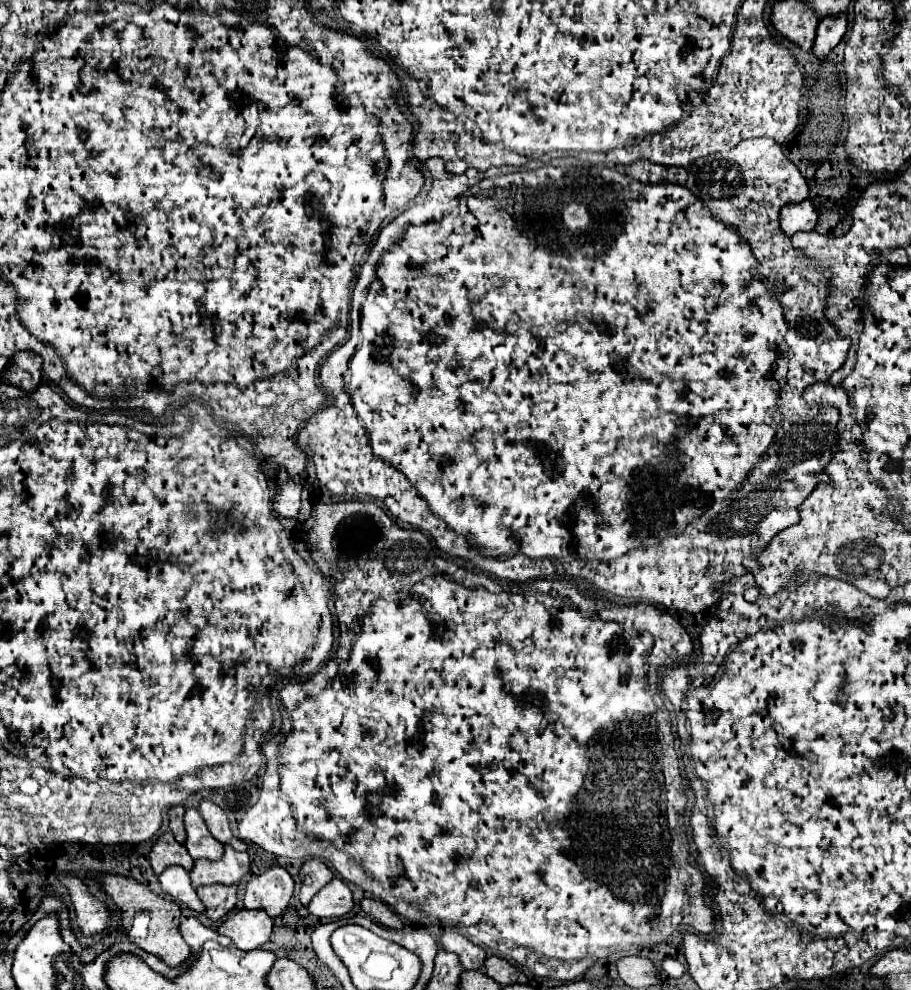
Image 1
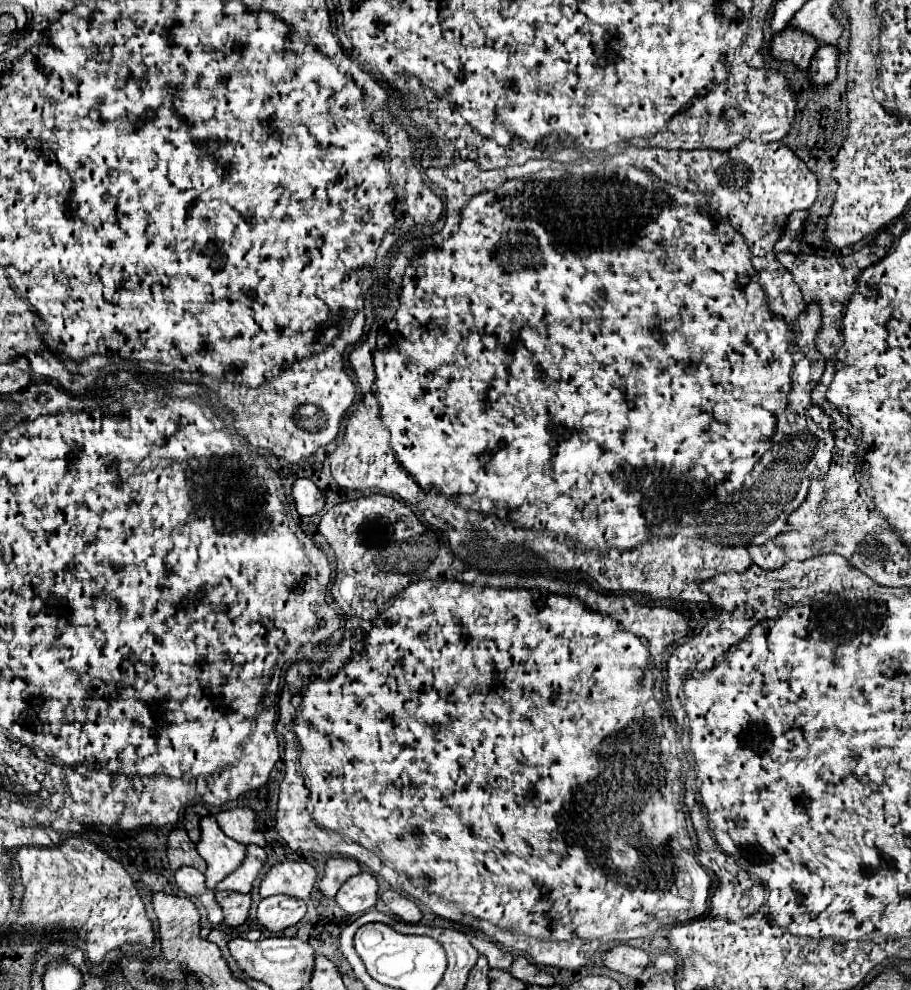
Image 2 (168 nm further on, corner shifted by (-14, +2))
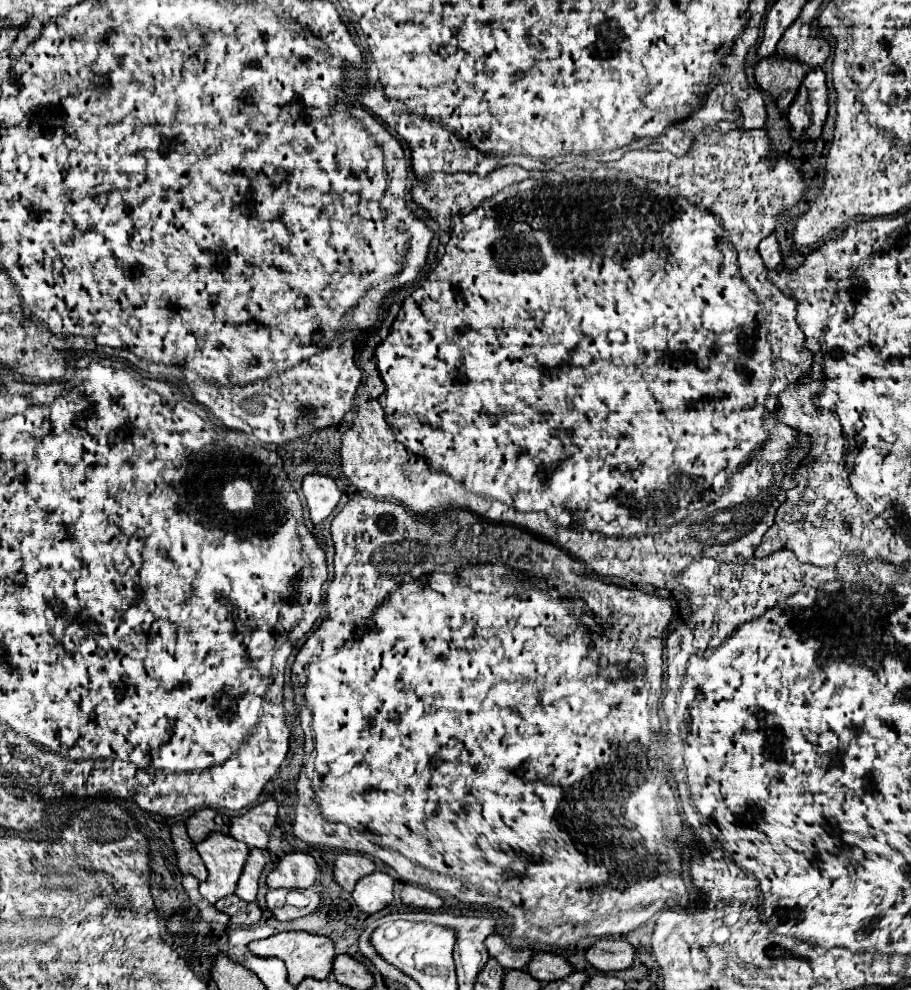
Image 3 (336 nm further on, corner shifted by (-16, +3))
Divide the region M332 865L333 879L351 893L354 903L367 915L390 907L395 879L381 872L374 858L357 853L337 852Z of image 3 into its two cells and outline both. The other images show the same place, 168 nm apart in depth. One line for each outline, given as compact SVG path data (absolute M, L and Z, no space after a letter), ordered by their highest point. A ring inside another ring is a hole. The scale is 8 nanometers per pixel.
M337 852L335 857L332 865L333 879L348 893L354 891L360 878L379 870L378 866L374 866L376 860L367 855Z
M382 869L360 878L354 891L351 892L354 903L367 915L376 914L390 907L394 899L393 886L395 879Z

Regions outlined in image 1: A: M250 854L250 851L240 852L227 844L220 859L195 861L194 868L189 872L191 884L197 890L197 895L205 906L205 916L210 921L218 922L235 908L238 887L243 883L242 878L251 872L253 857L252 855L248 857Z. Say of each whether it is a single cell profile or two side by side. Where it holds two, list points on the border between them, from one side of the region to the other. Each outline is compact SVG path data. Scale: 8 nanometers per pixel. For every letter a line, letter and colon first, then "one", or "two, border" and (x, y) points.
A: two, border (239, 885), (212, 883), (195, 888)

